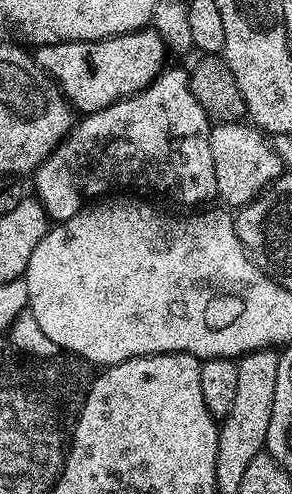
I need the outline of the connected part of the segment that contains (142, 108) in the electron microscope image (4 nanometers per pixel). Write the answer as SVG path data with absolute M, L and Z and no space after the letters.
M163 68L149 87L134 96L112 103L107 109L85 114L66 134L66 139L34 170L33 192L46 208L46 216L51 222L72 219L72 215L86 208L88 203L105 198L115 191L151 189L152 192L159 193L162 197L171 197L182 205L194 205L190 207L202 207L210 203L205 201L215 200L218 188L210 146L212 122L206 116L204 107L200 107L196 95L192 95L189 72L185 68L170 68Z

